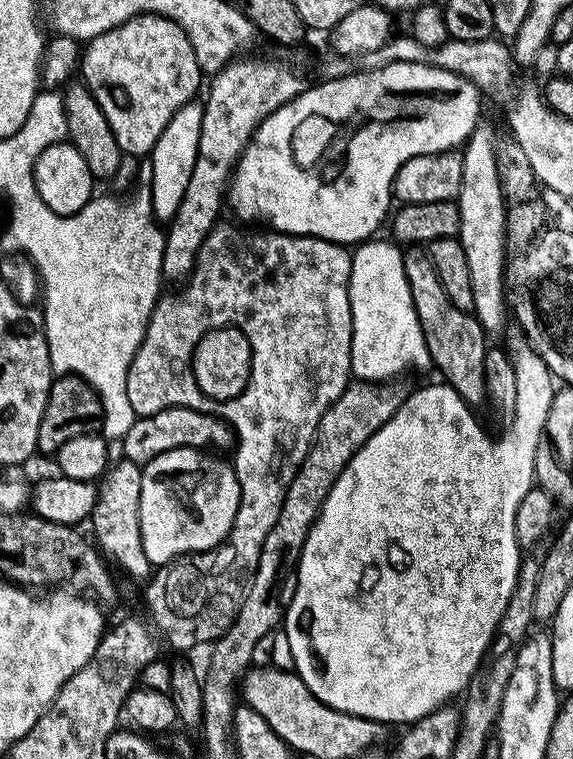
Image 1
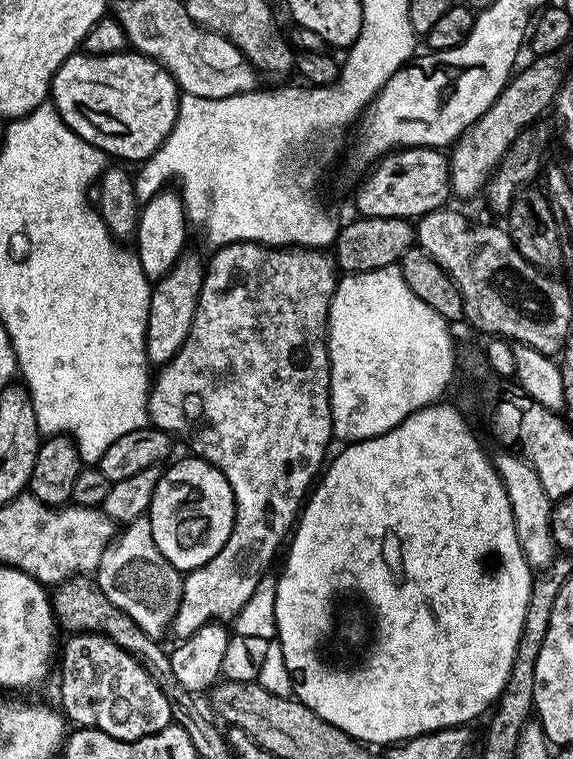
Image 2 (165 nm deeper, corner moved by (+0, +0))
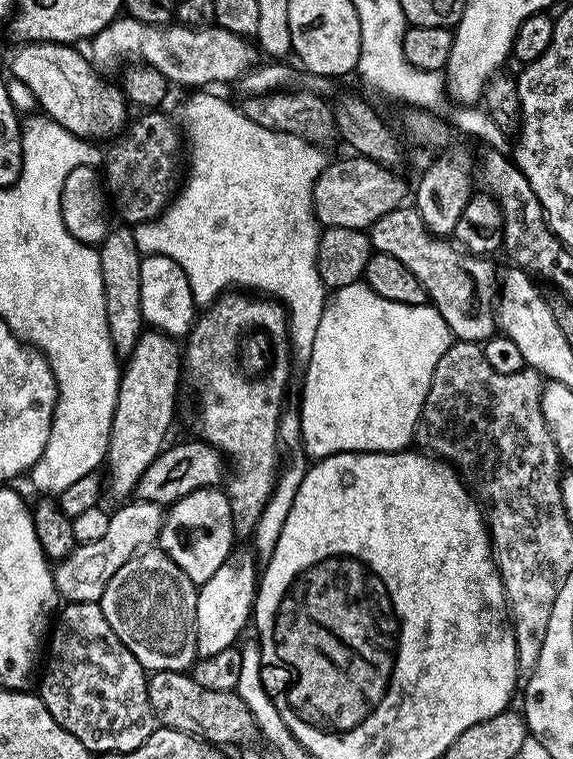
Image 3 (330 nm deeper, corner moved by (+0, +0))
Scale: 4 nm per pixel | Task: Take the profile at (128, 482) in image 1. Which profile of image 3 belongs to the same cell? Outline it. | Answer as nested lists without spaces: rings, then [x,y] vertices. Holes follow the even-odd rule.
[[[144,550],[130,557],[110,578],[98,603],[111,629],[143,668],[152,672],[188,672],[198,660],[197,591],[195,582],[163,550]]]

